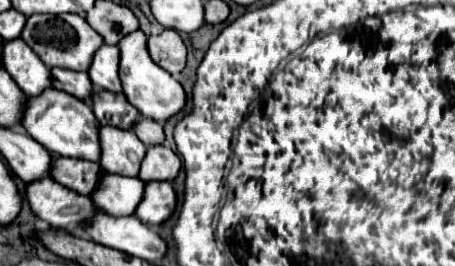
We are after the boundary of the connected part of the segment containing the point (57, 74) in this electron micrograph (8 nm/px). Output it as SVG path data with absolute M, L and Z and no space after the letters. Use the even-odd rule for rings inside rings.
M53 68L51 72L53 72L53 78L59 82L59 84L55 84L55 88L65 90L67 94L73 94L83 100L93 96L95 88L93 88L87 72L71 72L71 70L59 70L59 68Z

